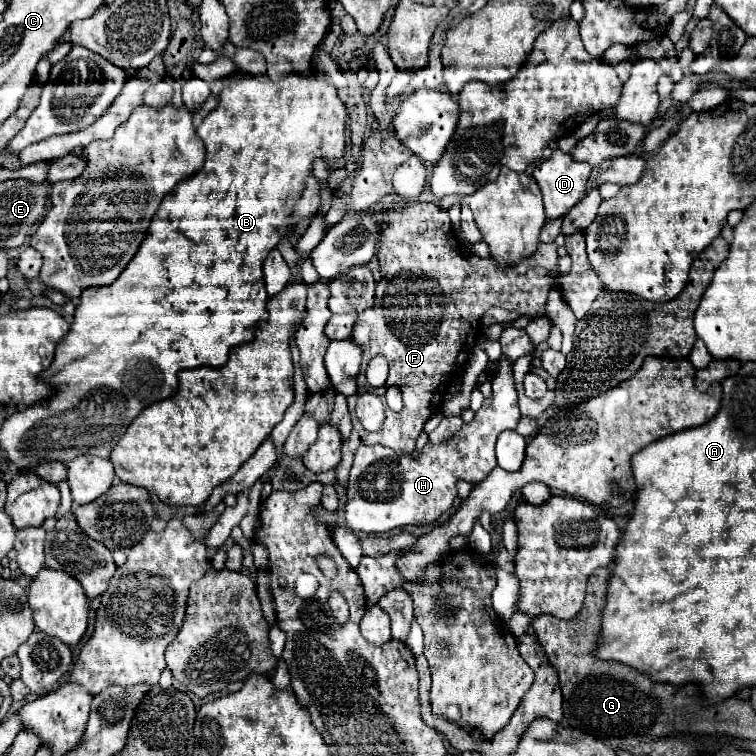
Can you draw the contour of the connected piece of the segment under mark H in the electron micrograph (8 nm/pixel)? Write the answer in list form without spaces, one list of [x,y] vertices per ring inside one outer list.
[[[502,358],[498,374],[492,378],[492,396],[484,400],[474,420],[470,424],[462,424],[462,428],[446,442],[442,444],[428,442],[418,456],[398,454],[386,446],[360,446],[356,450],[354,464],[350,470],[350,480],[348,480],[348,502],[344,510],[348,528],[352,528],[354,532],[364,532],[364,534],[384,534],[402,526],[436,524],[440,516],[452,508],[458,496],[458,486],[456,486],[458,480],[480,484],[496,468],[496,454],[494,454],[496,438],[504,430],[514,430],[518,420],[520,420],[520,410],[518,410],[518,394],[516,394],[514,378],[512,378],[512,364],[506,358]]]

